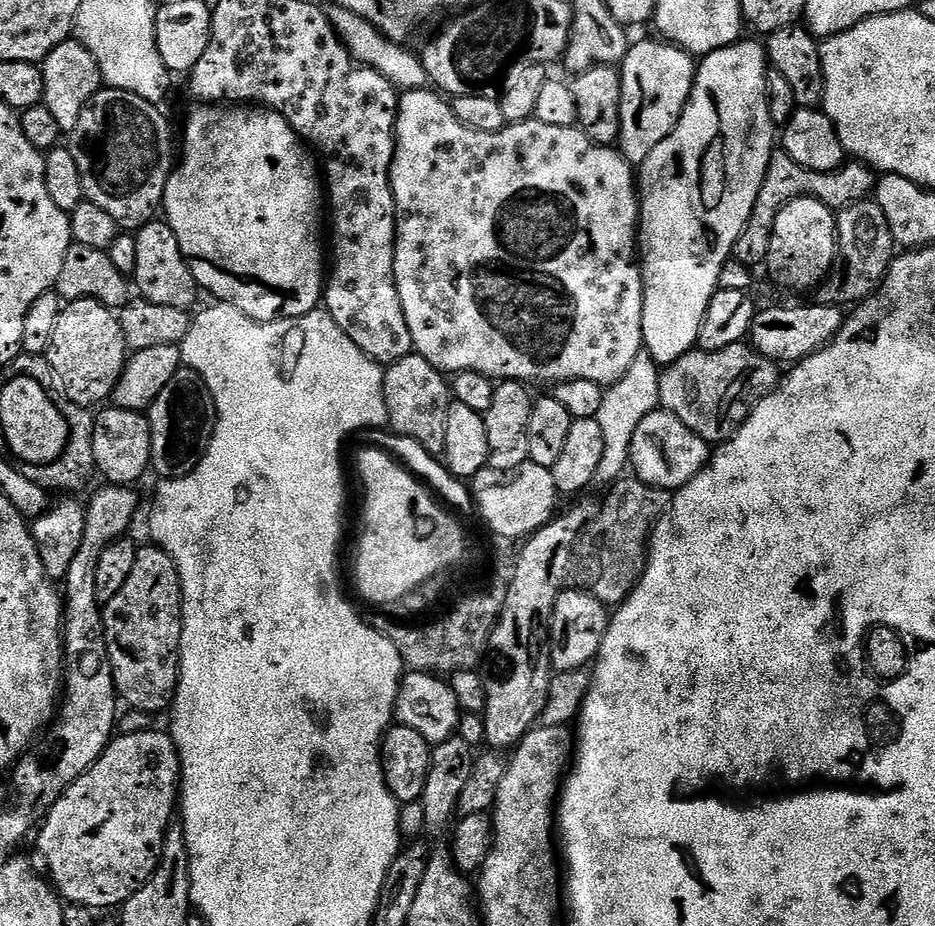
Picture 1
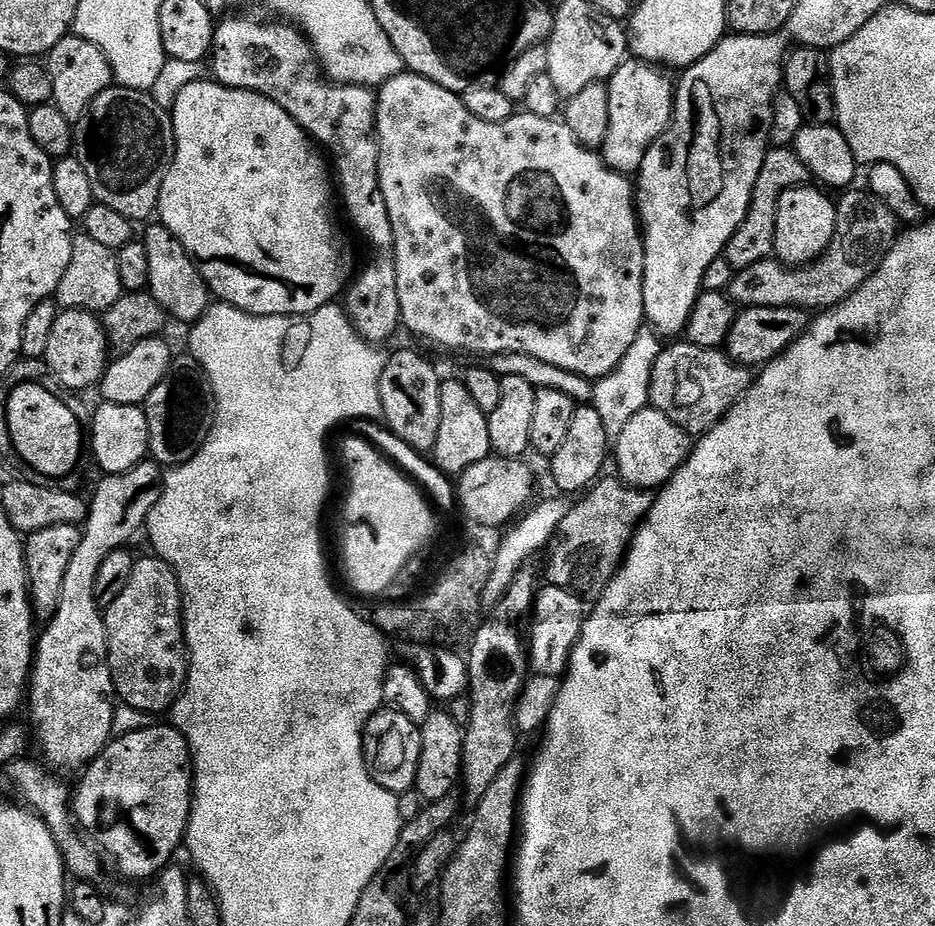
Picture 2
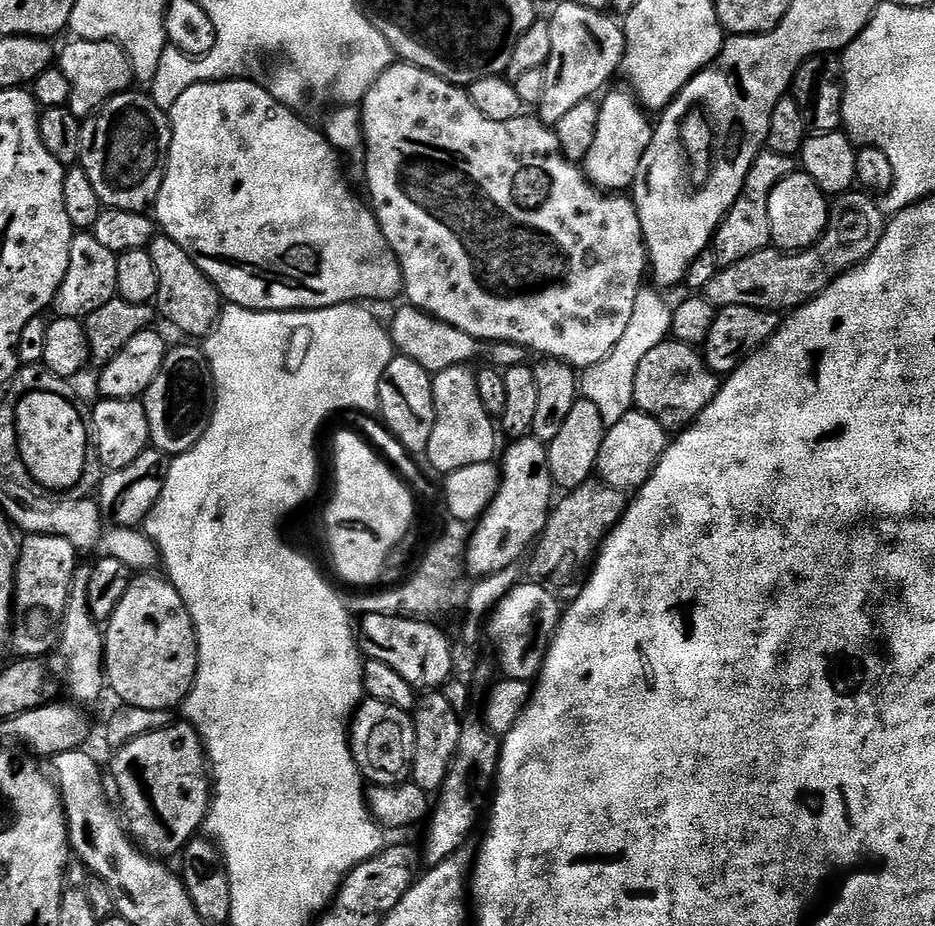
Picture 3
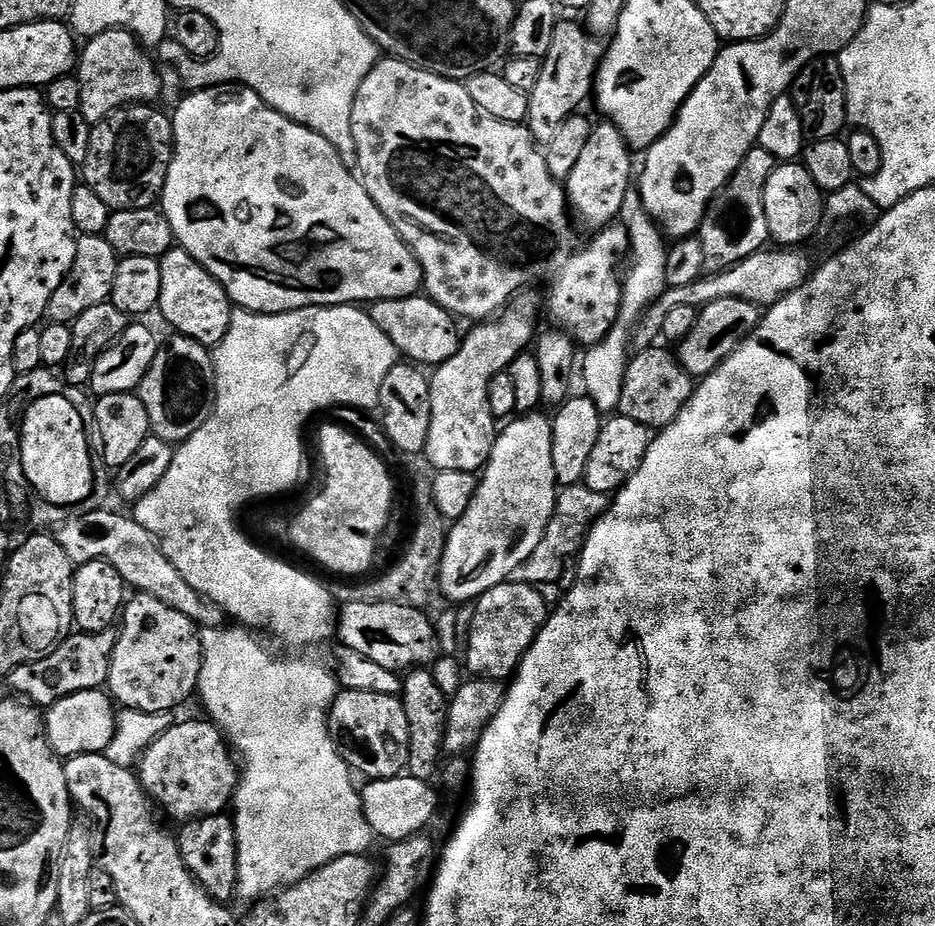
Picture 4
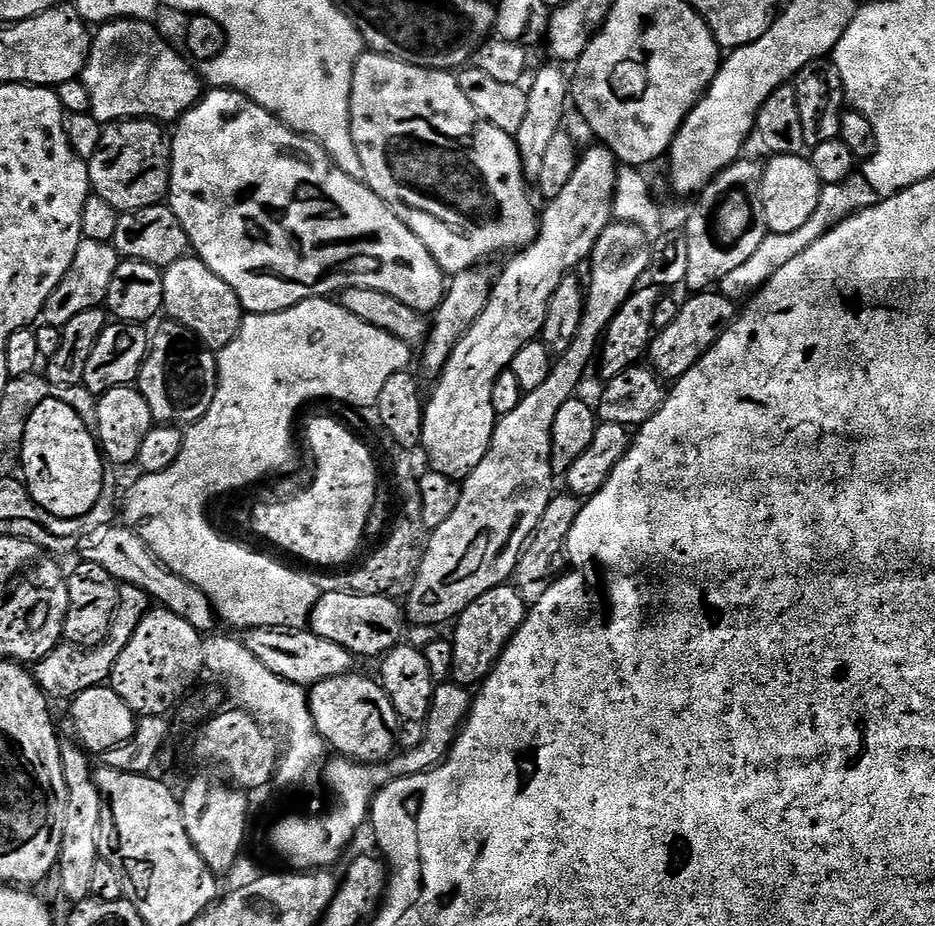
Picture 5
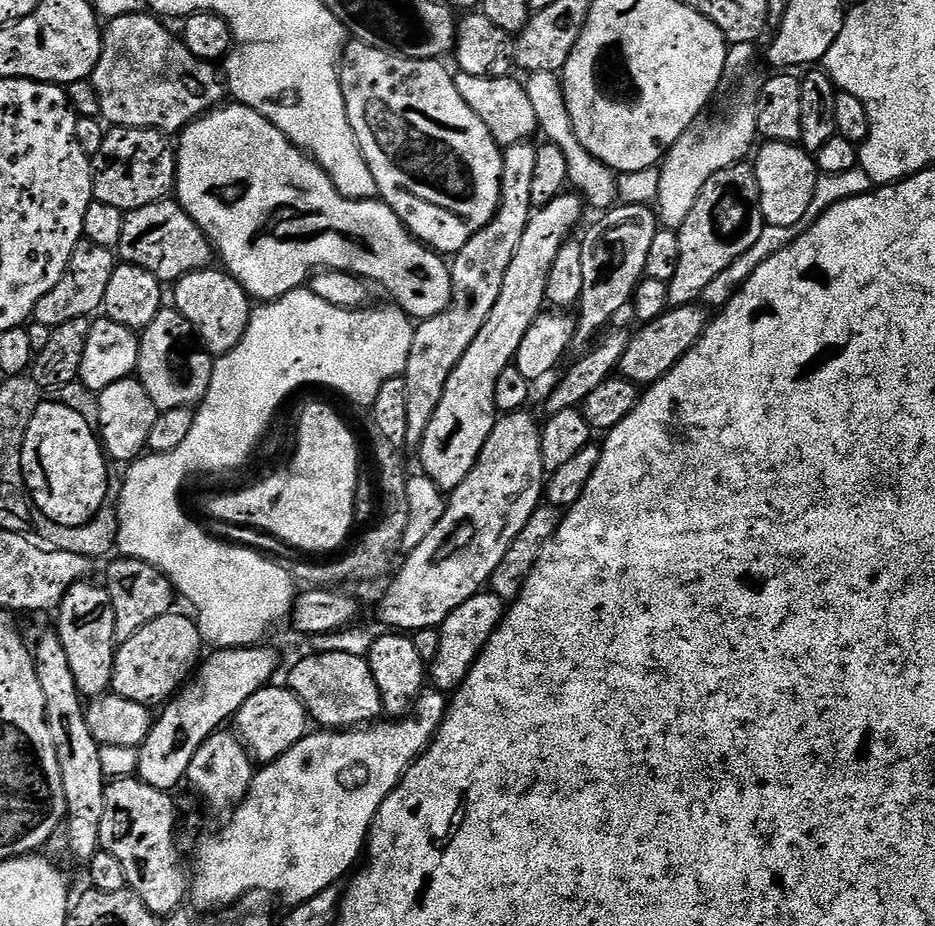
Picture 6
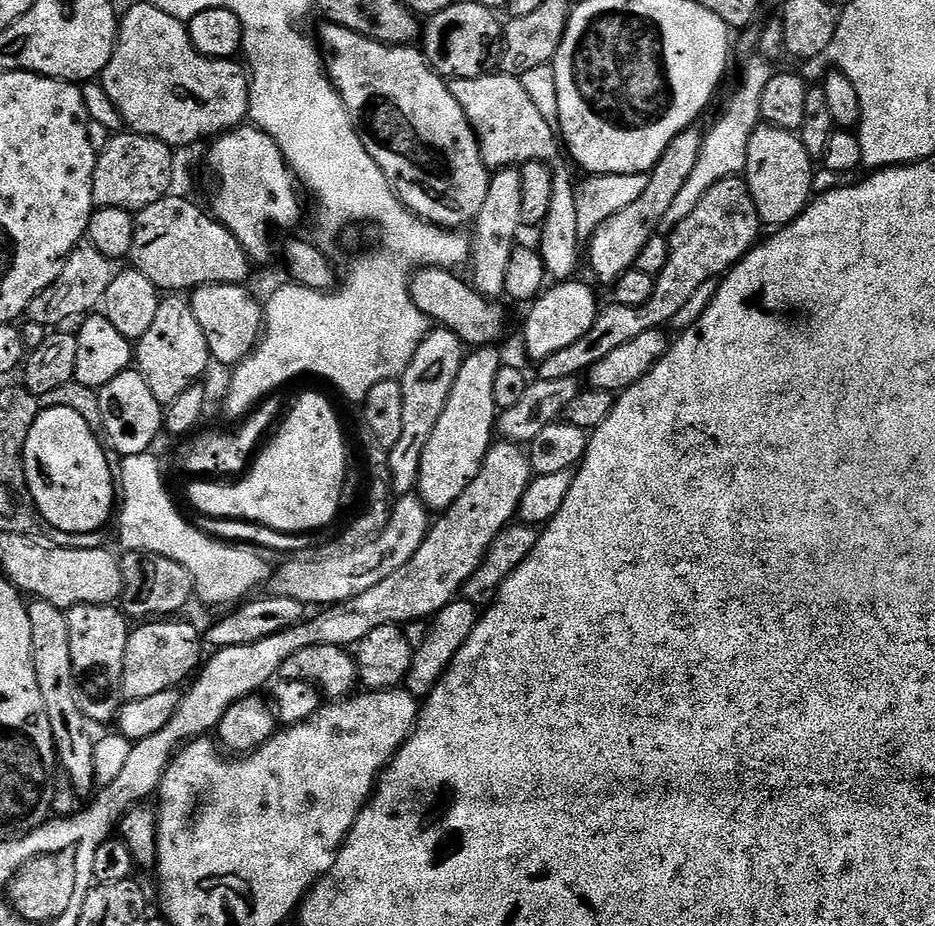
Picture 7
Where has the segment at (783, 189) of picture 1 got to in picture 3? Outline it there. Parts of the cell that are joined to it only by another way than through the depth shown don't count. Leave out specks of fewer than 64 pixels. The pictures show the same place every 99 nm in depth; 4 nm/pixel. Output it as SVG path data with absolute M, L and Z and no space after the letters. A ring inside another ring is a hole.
M764 150L754 158L750 166L750 174L746 174L744 189L734 202L734 206L726 214L726 218L716 231L714 251L718 262L723 266L742 262L755 252L761 252L763 248L772 244L772 231L770 230L770 194L774 194L774 186L782 182L791 172L797 171L798 164L793 157L774 154Z

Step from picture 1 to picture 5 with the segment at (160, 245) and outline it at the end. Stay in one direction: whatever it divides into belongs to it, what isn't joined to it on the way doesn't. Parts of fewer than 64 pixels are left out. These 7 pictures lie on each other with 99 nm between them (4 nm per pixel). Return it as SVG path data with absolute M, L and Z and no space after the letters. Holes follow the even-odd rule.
M192 254L183 256L169 268L163 269L163 273L163 311L167 319L186 326L186 330L194 333L207 348L219 350L230 346L246 315L238 294L234 294L234 290L230 290L230 286L226 286L226 282L222 282L214 270L210 270L210 266Z

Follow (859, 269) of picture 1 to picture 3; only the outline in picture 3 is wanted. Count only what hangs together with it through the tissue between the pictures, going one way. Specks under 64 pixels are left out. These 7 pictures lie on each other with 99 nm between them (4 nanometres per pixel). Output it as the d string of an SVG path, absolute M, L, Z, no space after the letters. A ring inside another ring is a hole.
M867 191L841 192L831 201L828 225L818 243L800 252L781 252L779 248L769 246L742 258L742 262L725 264L718 274L714 274L702 295L717 310L730 306L795 310L826 290L826 286L834 283L843 272L849 272L868 260L870 254L874 254L885 227L886 214Z

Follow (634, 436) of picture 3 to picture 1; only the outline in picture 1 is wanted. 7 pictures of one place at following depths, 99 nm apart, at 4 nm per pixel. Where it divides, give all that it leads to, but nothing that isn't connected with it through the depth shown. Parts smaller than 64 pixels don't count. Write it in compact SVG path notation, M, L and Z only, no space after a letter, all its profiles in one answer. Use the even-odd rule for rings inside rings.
M655 410L646 414L634 432L629 448L630 468L635 479L655 488L675 490L686 486L706 467L710 459L710 445L698 438L674 414Z

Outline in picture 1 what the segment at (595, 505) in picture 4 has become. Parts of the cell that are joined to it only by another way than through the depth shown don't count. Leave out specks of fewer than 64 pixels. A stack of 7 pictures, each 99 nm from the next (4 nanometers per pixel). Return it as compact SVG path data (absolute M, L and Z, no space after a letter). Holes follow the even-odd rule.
M620 478L607 489L603 497L604 505L599 505L596 517L588 523L588 527L580 534L574 549L574 580L575 587L581 592L588 593L595 600L600 600L605 606L619 606L636 589L648 555L648 542L652 534L652 525L659 520L660 515L672 503L673 493L667 488L655 488L644 484L635 478Z

